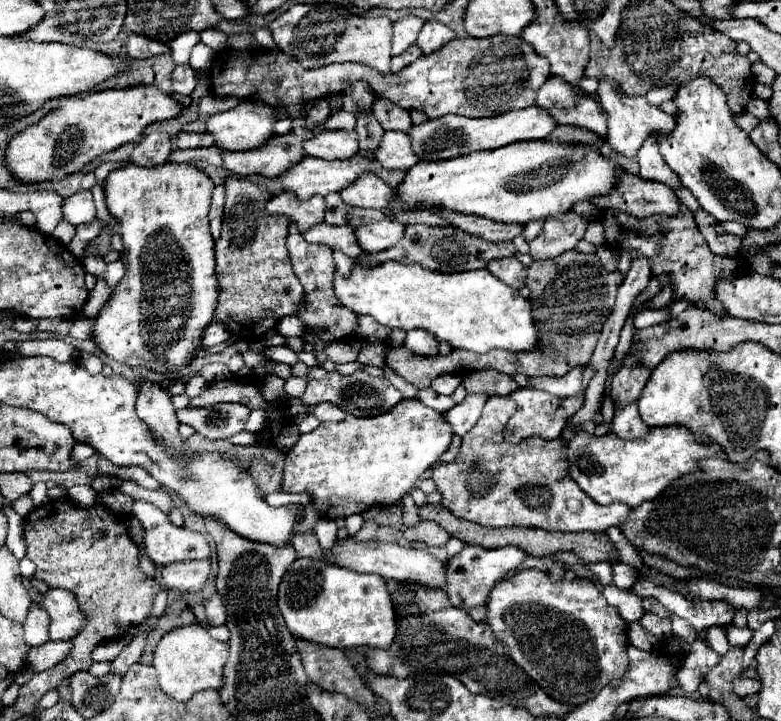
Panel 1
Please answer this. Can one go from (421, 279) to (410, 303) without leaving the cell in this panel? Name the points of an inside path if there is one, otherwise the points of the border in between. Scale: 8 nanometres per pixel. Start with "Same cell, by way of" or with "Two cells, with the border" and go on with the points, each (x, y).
Same cell, by way of (419, 291)

